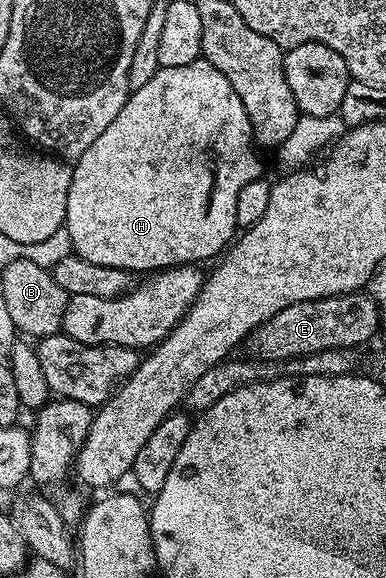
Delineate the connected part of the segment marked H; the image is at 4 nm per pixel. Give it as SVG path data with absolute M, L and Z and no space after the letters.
M200 56L189 64L162 67L155 73L153 80L149 80L149 84L141 84L132 89L121 112L117 112L113 124L109 124L109 128L105 128L105 132L101 132L101 136L97 136L97 140L93 140L93 144L85 148L80 158L74 159L65 223L69 236L72 237L74 253L92 261L93 264L108 265L109 268L130 272L158 272L173 266L203 264L206 258L214 259L222 255L237 234L237 195L241 193L241 188L245 188L245 184L257 180L264 173L258 153L260 154L260 151L256 147L255 139L251 137L249 116L245 116L245 104L241 104L241 96L233 92L233 84L229 84L229 80L225 80L225 76L221 76L221 72L213 68L213 64L209 64L206 58Z

